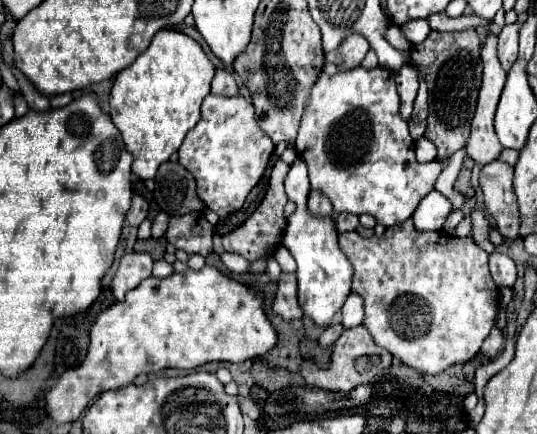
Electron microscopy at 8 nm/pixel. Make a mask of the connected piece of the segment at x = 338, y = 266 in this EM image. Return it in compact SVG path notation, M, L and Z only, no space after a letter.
M302 157L294 159L290 173L286 175L286 193L288 199L296 203L296 211L288 217L282 241L298 263L298 271L296 271L298 299L304 309L304 317L310 317L318 325L328 325L334 313L340 311L346 297L350 295L352 263L338 245L338 229L334 217L318 217L308 213L310 181L308 181L308 167L304 165Z

